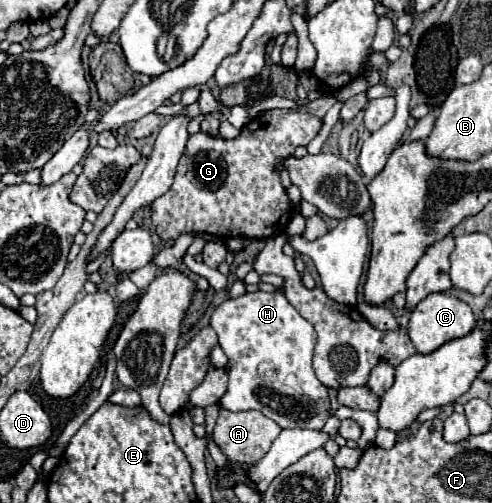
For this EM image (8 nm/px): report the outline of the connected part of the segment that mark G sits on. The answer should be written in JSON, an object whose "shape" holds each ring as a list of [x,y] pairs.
{"shape":[[[274,109],[264,113],[258,123],[254,131],[246,125],[236,139],[206,133],[190,135],[172,189],[150,205],[152,223],[160,239],[178,239],[190,231],[210,233],[220,239],[268,239],[286,227],[290,213],[280,209],[280,199],[290,197],[282,187],[278,165],[296,147],[308,145],[318,135],[322,121],[306,109]]]}

